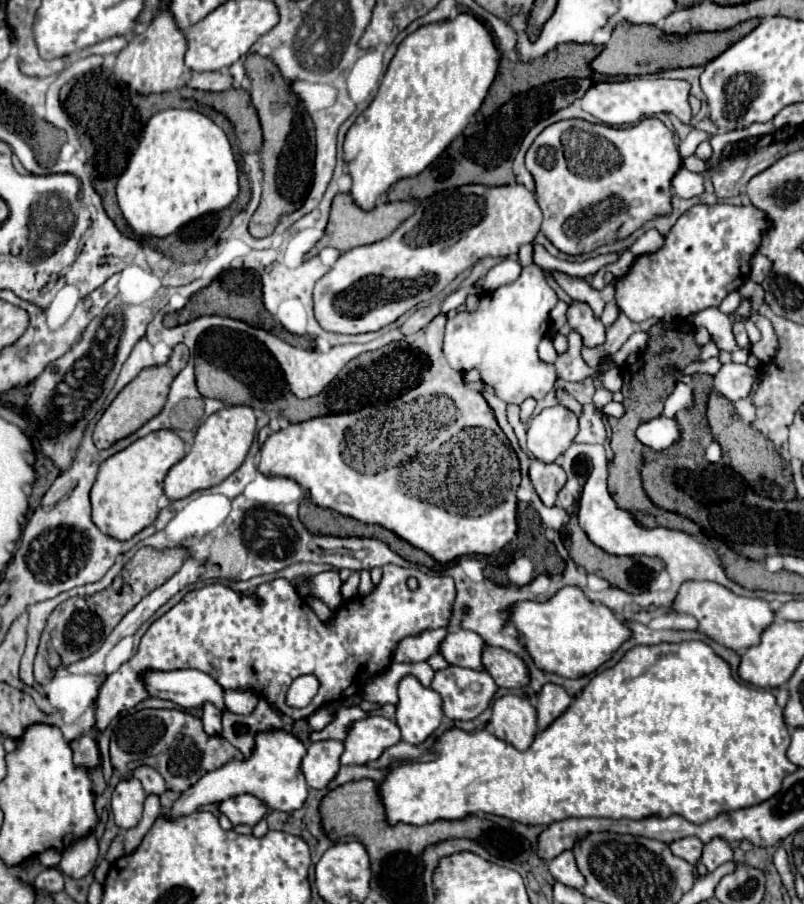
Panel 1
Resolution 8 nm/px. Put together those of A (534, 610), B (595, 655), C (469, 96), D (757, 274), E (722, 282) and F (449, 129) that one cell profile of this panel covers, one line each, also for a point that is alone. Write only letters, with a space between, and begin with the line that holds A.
A B
C F
D
E

